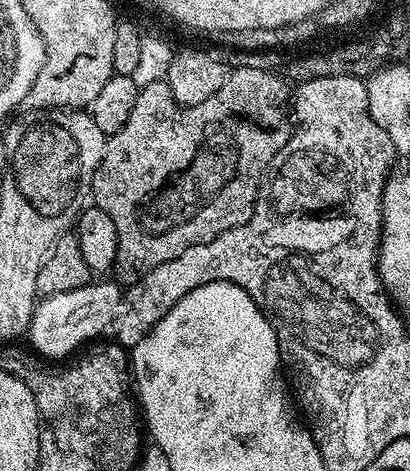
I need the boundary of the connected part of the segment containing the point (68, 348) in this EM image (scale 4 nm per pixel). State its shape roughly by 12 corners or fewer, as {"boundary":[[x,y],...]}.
{"boundary":[[116,281],[44,295],[28,345],[65,360],[112,327]]}

